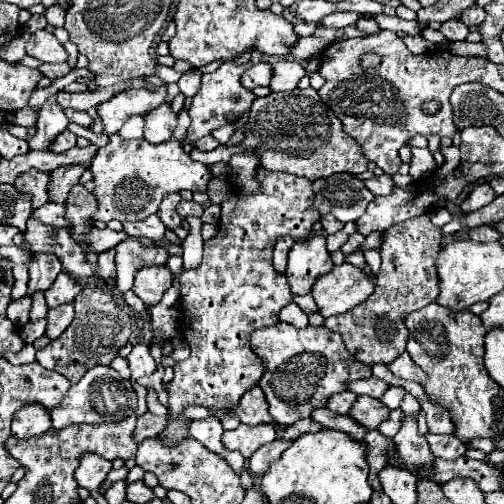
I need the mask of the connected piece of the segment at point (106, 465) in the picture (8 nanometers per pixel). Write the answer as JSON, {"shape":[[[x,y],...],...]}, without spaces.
{"shape":[[[85,454],[79,462],[79,468],[75,472],[75,478],[81,488],[87,490],[99,490],[105,482],[107,474],[111,470],[111,462],[97,456],[97,454]]]}

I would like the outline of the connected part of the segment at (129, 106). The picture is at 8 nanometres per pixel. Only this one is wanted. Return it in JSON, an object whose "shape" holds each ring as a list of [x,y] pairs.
{"shape":[[[165,84],[157,86],[155,92],[141,88],[141,90],[125,90],[117,94],[115,98],[99,104],[97,108],[97,114],[103,122],[103,134],[107,136],[115,134],[129,116],[135,114],[143,116],[163,102],[165,102]]]}

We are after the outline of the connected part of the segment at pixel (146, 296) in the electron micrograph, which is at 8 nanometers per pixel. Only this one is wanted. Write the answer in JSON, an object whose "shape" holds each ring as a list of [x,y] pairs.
{"shape":[[[167,266],[141,268],[133,284],[133,292],[147,306],[155,306],[167,288],[171,288],[171,270]]]}

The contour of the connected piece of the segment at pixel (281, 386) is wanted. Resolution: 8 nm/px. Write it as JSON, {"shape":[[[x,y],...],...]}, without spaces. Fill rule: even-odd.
{"shape":[[[279,322],[271,328],[259,328],[251,334],[251,350],[265,366],[265,376],[259,386],[269,402],[269,414],[279,426],[291,426],[299,418],[309,418],[311,410],[321,408],[327,396],[347,390],[347,384],[353,380],[371,376],[371,366],[357,362],[343,346],[339,334],[327,330],[325,326],[309,324],[307,328],[297,330],[295,326]]]}

